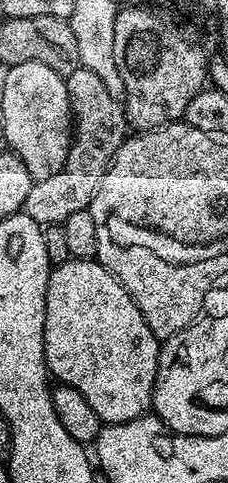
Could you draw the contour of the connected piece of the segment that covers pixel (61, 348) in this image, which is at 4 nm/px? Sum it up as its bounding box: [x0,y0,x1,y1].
[44,258,161,424]

